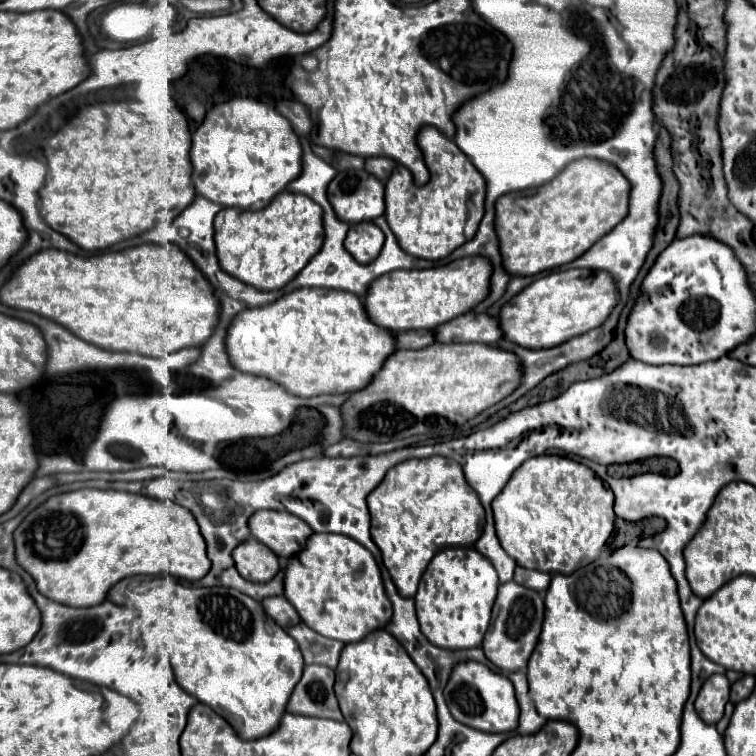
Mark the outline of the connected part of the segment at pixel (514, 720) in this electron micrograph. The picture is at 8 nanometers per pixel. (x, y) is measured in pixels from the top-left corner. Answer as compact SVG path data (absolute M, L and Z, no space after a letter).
M465 661L455 665L451 679L445 687L445 701L451 715L477 731L485 733L507 733L519 725L519 703L515 699L513 683L499 673L493 673L487 665L477 661Z

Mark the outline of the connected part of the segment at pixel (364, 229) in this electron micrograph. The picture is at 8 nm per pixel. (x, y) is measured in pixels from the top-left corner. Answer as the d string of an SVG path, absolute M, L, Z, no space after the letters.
M355 223L349 227L345 249L359 263L371 263L379 255L383 241L385 241L385 235L375 223Z

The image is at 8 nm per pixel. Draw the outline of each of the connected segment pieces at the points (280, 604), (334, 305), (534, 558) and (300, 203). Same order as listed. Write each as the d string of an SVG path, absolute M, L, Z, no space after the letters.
M267 597L267 599L263 599L263 607L265 607L267 615L271 615L283 629L289 629L289 627L301 623L299 613L285 597Z
M299 289L283 295L275 303L255 307L253 311L241 311L229 327L227 351L231 363L235 363L239 371L273 379L293 395L315 397L363 389L369 379L379 373L385 359L397 351L393 337L395 333L391 329L383 329L369 319L359 295L339 289Z
M541 455L523 463L511 477L511 483L503 489L503 495L493 501L493 515L497 537L519 567L563 575L595 561L601 555L601 549L611 537L615 525L613 491L589 467L559 455Z
M279 193L263 211L221 209L215 217L215 245L221 267L257 289L281 289L319 253L325 239L321 207L301 193Z

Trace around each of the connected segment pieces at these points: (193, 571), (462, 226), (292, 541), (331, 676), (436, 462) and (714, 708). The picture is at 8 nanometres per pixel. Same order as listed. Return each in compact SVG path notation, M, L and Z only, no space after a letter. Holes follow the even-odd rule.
M79 489L47 499L17 527L15 549L17 563L35 579L41 595L71 607L93 607L103 603L109 589L131 575L169 573L179 579L199 581L211 569L205 539L191 511L173 501L159 501L139 493L113 489Z
M423 127L417 141L431 171L431 181L417 187L411 171L397 165L385 185L385 217L403 251L413 257L437 261L451 255L477 233L485 213L485 179L469 157L439 129Z
M257 511L249 527L251 535L281 559L291 559L313 535L313 529L303 519L281 511Z
M307 665L301 681L295 685L287 711L309 717L343 721L335 691L335 671L323 665Z
M449 457L411 459L395 465L367 497L371 535L383 553L399 593L413 597L431 557L445 547L471 547L483 533L485 509L465 481L463 469ZM477 523L477 529L475 529Z
M713 675L703 683L695 699L695 709L699 711L699 717L705 723L715 725L723 717L725 705L729 701L729 689L731 689L731 683L725 675Z

